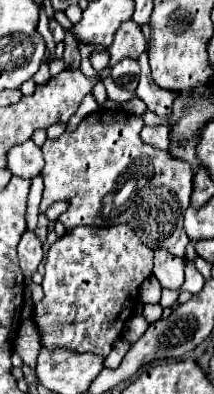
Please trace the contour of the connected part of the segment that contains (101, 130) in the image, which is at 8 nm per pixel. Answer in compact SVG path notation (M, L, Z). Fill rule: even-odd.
M98 109L88 115L74 133L64 133L58 139L48 139L42 147L46 165L42 169L44 177L44 195L39 206L39 213L45 213L48 205L54 201L68 201L68 213L60 215L66 231L70 233L74 227L90 225L90 227L114 227L118 223L128 225L150 249L158 249L164 245L170 253L184 257L184 249L188 245L188 235L184 231L184 211L190 207L192 195L192 177L194 171L188 163L174 159L168 151L154 149L140 139L140 129L144 127L142 119L122 111L122 109Z

